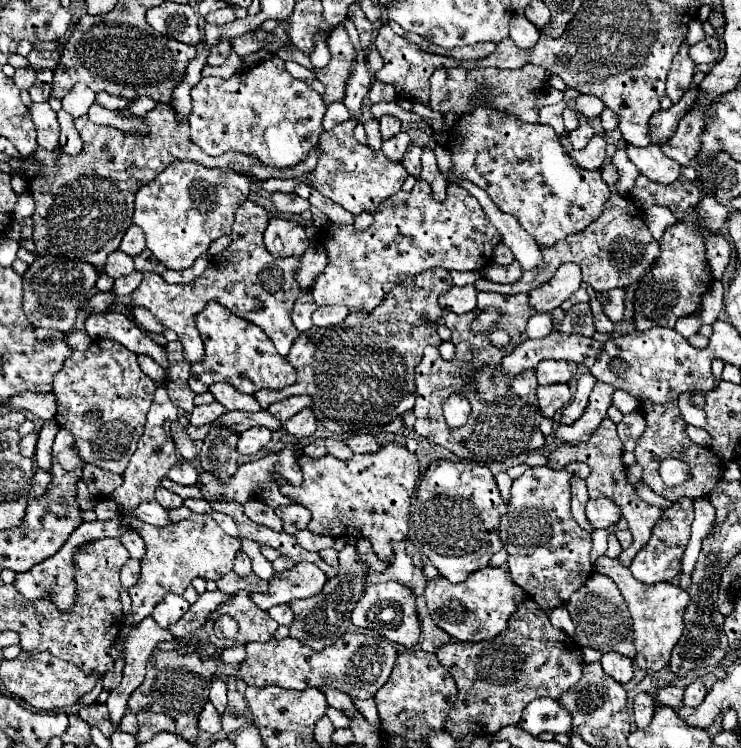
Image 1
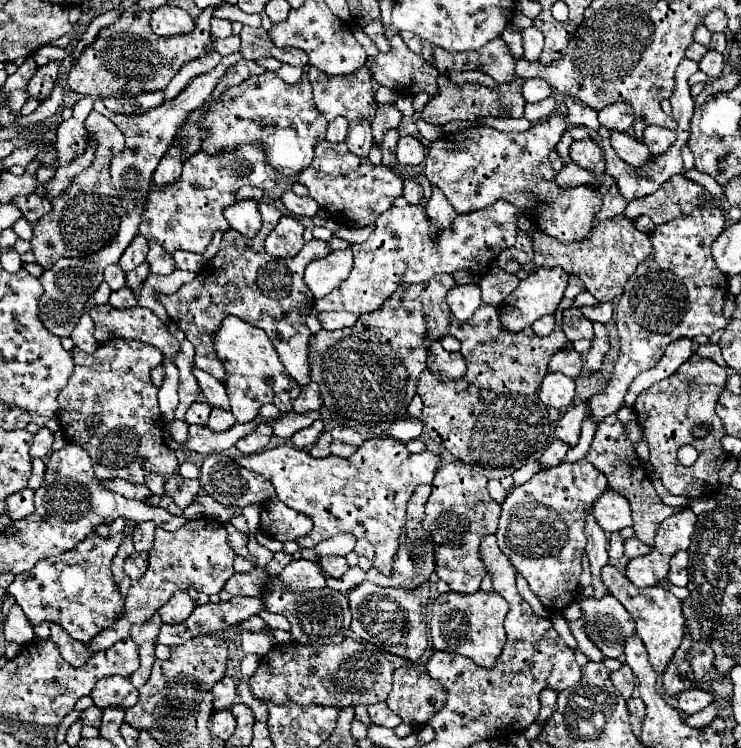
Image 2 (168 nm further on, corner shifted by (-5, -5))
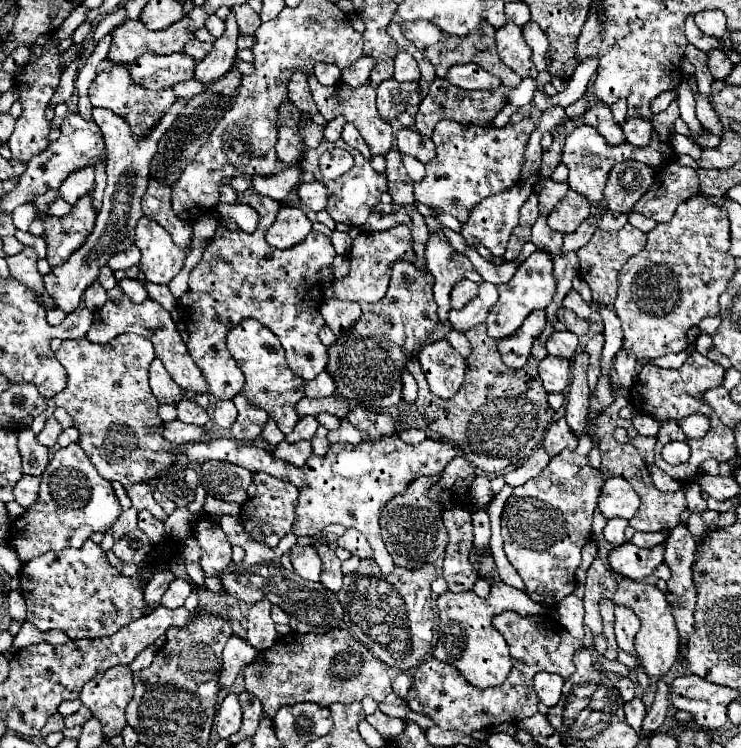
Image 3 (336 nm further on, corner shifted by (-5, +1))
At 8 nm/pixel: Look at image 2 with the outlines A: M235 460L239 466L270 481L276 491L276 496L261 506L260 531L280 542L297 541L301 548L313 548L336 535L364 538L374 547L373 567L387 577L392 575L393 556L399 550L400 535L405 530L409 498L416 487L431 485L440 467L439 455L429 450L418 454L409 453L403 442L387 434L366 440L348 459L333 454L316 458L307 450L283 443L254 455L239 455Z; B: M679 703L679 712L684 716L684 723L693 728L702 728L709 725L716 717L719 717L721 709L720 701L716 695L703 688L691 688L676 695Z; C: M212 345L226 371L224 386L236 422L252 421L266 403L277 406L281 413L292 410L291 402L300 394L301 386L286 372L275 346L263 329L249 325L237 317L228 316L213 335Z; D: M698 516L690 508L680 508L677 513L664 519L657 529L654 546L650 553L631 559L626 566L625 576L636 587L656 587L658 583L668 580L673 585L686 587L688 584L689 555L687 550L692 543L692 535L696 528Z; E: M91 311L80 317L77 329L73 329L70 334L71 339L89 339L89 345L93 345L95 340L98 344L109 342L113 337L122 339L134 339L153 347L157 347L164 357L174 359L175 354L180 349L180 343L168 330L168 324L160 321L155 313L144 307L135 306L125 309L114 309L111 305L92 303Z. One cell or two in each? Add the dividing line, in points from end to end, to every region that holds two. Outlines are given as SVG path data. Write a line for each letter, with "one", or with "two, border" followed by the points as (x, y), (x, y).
A: two, border (276, 495), (290, 508), (303, 512), (312, 521), (313, 527), (308, 535), (296, 540)
B: two, border (716, 700), (712, 700), (696, 712), (684, 716)
C: one
D: two, border (686, 550), (678, 551), (669, 561), (668, 579)
E: two, border (88, 313), (94, 325), (93, 336), (96, 339)

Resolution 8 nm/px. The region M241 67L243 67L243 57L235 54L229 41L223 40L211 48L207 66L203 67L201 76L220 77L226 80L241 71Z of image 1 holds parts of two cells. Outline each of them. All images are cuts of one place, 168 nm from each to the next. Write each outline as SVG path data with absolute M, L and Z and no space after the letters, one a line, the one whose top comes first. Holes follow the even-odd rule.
M220 41L219 44L211 48L210 55L208 55L207 59L207 65L220 66L224 64L224 61L228 59L232 51L229 41Z
M234 51L228 56L228 59L224 61L224 64L220 66L204 66L201 71L202 77L220 77L224 80L230 78L237 74L238 71L241 71L243 67L243 57L235 54Z

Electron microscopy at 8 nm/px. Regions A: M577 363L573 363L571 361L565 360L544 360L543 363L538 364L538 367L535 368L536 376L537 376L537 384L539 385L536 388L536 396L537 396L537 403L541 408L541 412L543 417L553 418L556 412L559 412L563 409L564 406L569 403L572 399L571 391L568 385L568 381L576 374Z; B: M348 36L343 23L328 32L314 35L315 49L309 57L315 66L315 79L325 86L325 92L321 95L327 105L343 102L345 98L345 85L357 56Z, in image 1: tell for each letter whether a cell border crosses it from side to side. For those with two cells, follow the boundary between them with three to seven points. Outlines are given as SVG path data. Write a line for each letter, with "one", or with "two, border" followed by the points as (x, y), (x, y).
A: two, border (567, 383), (553, 383), (539, 385)
B: two, border (328, 32), (326, 35), (326, 45), (330, 57), (326, 64), (315, 67)

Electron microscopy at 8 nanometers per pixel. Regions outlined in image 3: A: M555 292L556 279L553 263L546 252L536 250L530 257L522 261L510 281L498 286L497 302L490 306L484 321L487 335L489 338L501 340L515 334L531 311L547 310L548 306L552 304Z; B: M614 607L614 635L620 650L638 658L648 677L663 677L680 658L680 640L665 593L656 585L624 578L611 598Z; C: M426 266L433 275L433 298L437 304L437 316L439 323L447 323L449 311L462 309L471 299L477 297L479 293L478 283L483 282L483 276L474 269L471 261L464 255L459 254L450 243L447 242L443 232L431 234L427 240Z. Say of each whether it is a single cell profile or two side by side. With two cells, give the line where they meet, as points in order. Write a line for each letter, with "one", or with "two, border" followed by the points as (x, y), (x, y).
A: one
B: two, border (615, 606), (628, 606), (638, 617), (639, 629), (633, 639), (635, 656)
C: two, border (477, 284), (469, 278), (463, 278), (452, 289), (452, 309)

